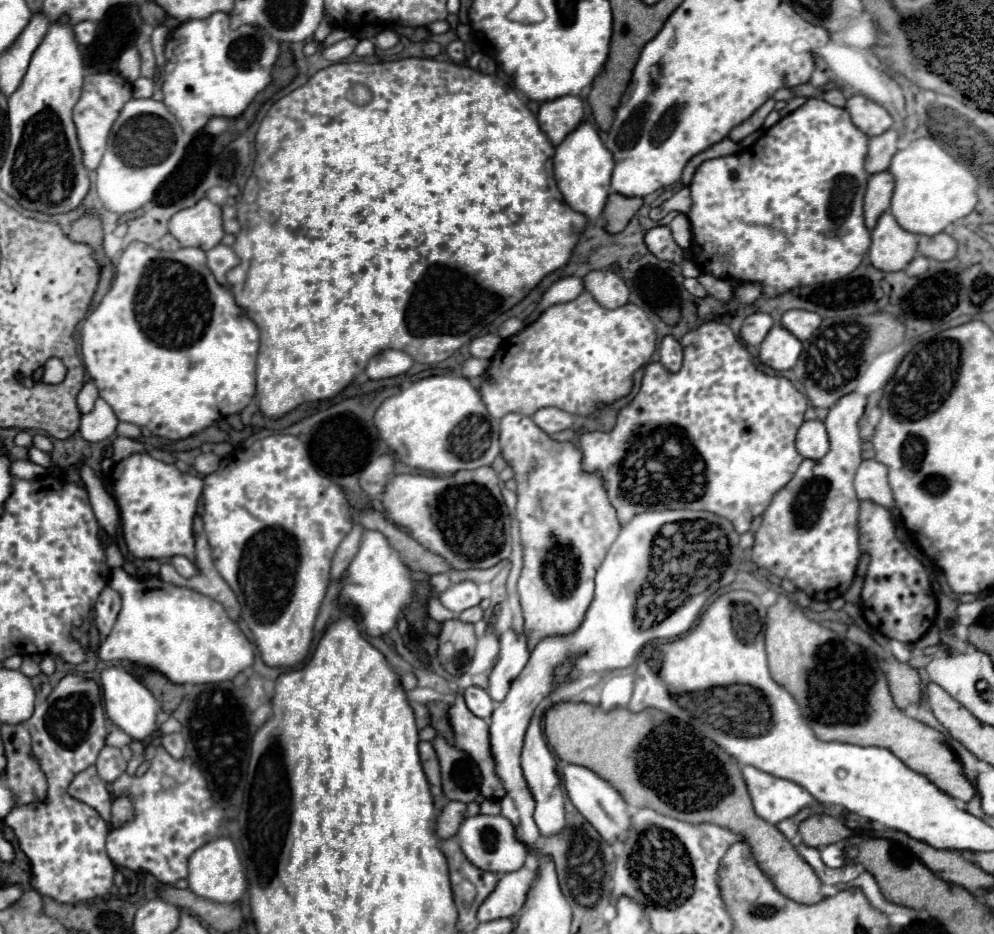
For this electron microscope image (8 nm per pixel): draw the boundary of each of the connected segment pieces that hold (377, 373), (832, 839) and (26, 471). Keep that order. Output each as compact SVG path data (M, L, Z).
M384 350L380 354L376 354L368 366L366 366L366 376L372 380L382 380L382 378L392 378L392 376L400 376L404 372L410 370L412 366L412 358L406 352L400 350Z
M810 816L804 820L798 828L798 834L802 836L802 842L812 848L822 848L828 844L836 844L840 840L846 840L852 830L844 826L842 820L834 816Z
M16 460L12 462L12 474L16 478L24 478L24 480L36 480L40 476L46 474L46 470L34 462L26 462L26 460Z

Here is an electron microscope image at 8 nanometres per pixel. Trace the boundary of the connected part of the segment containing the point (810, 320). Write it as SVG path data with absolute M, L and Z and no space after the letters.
M788 310L780 324L792 332L798 340L806 340L808 336L812 336L812 332L820 326L822 316L816 312L808 312L808 310Z

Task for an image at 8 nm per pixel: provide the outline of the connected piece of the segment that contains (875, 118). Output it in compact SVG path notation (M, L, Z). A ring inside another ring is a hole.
M852 96L846 104L846 110L854 126L870 138L892 128L892 116L880 104L868 100L866 96Z

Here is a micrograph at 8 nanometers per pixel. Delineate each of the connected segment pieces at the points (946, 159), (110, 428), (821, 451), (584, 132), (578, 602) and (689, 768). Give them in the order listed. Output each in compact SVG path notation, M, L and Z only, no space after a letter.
M934 138L914 140L906 150L896 152L888 170L896 180L890 212L912 234L940 234L948 224L968 216L976 206L976 178L964 164L944 152Z
M98 398L94 410L88 414L82 414L80 432L82 432L84 440L100 442L100 440L112 436L116 432L116 426L118 426L116 414L112 412L112 408L102 398Z
M804 422L796 434L796 450L810 460L820 460L828 452L828 434L824 422Z
M584 120L574 132L570 132L554 152L554 178L558 190L562 192L566 204L570 204L576 212L584 214L590 222L596 222L602 214L608 194L610 194L610 174L614 168L612 154L604 148L596 128Z
M506 414L502 420L500 420L500 446L502 446L502 458L506 460L506 464L514 470L514 480L518 484L516 488L516 512L514 512L514 518L518 520L518 526L520 526L520 540L522 540L522 548L524 548L524 566L522 566L522 574L518 578L518 594L520 594L520 604L522 604L522 610L524 610L524 620L526 620L526 636L528 636L528 650L534 650L538 642L542 642L544 638L548 636L566 636L566 634L572 634L580 628L580 624L584 622L584 616L586 616L586 610L588 606L592 604L594 600L594 576L596 576L596 570L600 568L602 560L606 558L612 542L616 540L618 532L620 532L620 522L618 522L618 516L616 516L616 508L610 504L608 500L608 492L604 488L604 480L594 474L594 472L584 472L582 468L582 450L572 444L572 442L558 442L558 440L552 440L548 434L544 434L534 422L530 416L524 416L524 414Z
M560 702L546 710L544 734L554 754L562 762L578 764L578 766L592 770L594 774L610 782L622 794L626 804L638 806L638 808L652 808L664 816L672 816L676 820L690 822L690 824L710 822L722 828L728 828L734 834L740 834L744 842L750 846L758 868L772 880L776 890L782 892L786 898L800 902L800 904L816 904L824 898L818 876L798 856L794 846L788 840L784 840L784 836L780 836L780 830L776 826L760 820L752 812L752 802L748 800L748 790L744 788L744 778L740 776L740 766L736 764L736 760L732 760L732 756L728 756L712 740L696 734L692 728L688 728L688 724L680 724L678 720L670 718L666 712L660 712L654 708L634 714L626 708L604 712L592 704Z

